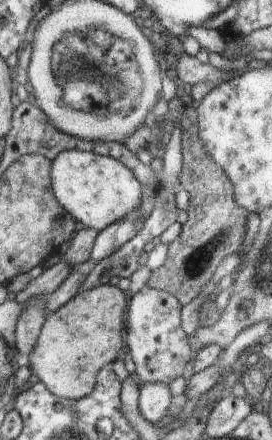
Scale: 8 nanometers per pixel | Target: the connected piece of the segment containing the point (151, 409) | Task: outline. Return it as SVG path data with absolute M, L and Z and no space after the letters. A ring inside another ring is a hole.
M141 383L137 404L141 415L151 423L159 423L169 413L171 405L171 391L169 385L161 383Z

